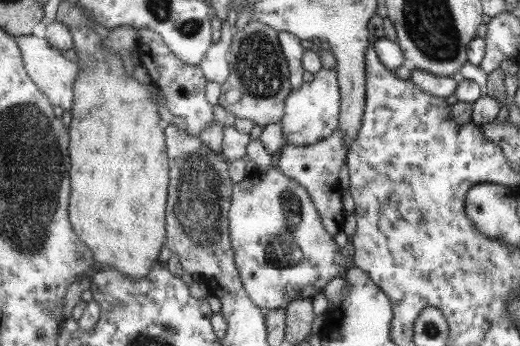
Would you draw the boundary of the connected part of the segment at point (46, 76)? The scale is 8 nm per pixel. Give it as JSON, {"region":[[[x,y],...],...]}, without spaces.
{"region":[[[33,34],[18,37],[18,45],[21,48],[25,68],[38,89],[45,93],[49,101],[53,102],[61,111],[70,111],[76,95],[76,79],[80,76],[81,71],[80,59],[77,57],[76,51],[55,50],[46,37],[38,38]]]}

